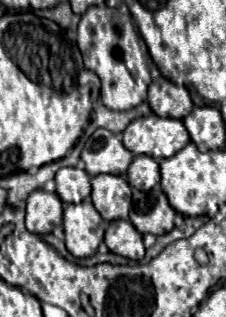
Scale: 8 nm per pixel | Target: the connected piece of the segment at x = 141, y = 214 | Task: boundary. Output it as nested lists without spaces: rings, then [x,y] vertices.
[[[156,185],[150,191],[134,189],[130,221],[132,221],[132,225],[136,225],[136,229],[140,233],[164,235],[164,233],[172,231],[174,215],[176,215],[176,211],[170,207],[160,185]]]

